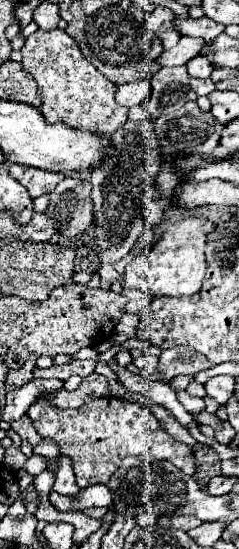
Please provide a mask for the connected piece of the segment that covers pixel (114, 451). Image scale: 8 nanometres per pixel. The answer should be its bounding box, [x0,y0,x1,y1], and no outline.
[27,394,197,488]

